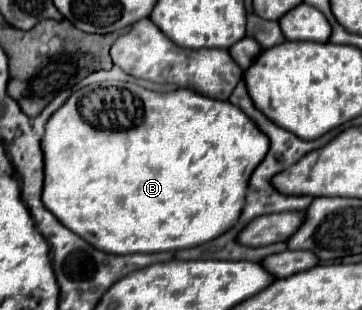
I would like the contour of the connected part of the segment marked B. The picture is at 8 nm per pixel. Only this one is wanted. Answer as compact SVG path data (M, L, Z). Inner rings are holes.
M128 81L88 85L72 93L46 123L42 201L64 227L106 253L162 253L198 247L238 223L250 175L266 157L268 141L230 101L214 101L186 89L156 93Z

